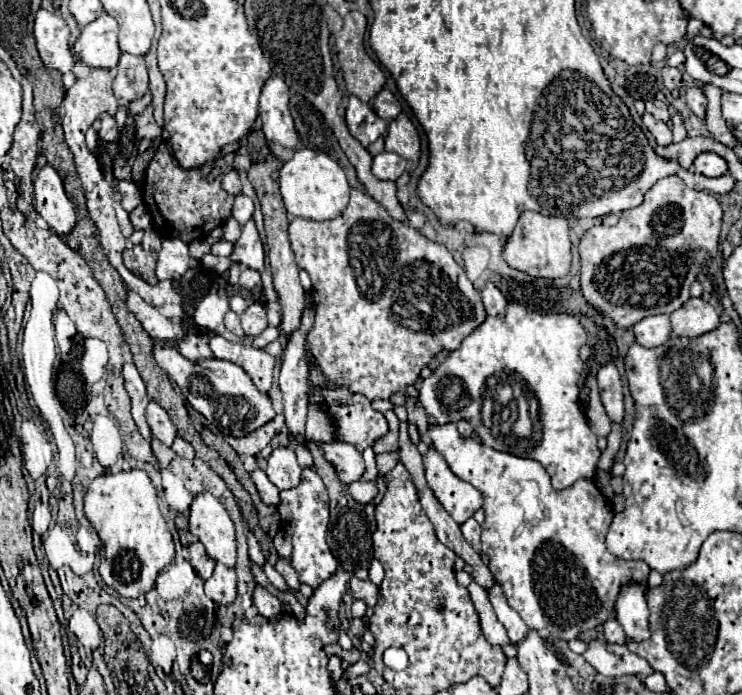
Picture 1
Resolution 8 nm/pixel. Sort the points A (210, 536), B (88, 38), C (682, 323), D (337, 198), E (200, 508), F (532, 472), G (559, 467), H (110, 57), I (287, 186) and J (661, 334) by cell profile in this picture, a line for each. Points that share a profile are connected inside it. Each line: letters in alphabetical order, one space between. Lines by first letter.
A E
B H
C
D I
F
G
J

